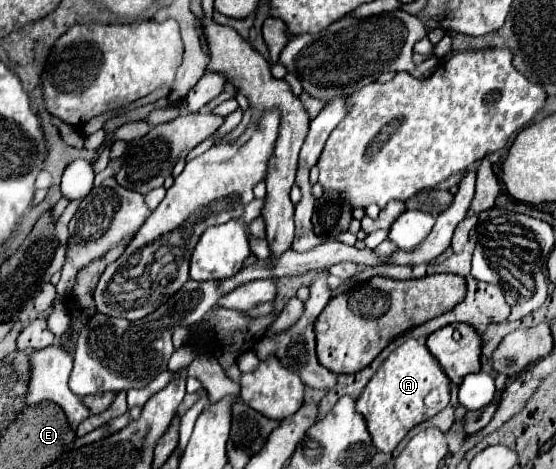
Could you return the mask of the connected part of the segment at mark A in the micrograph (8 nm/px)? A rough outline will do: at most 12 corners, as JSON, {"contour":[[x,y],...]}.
{"contour":[[407,339],[357,399],[373,445],[391,453],[447,407],[449,377]]}

